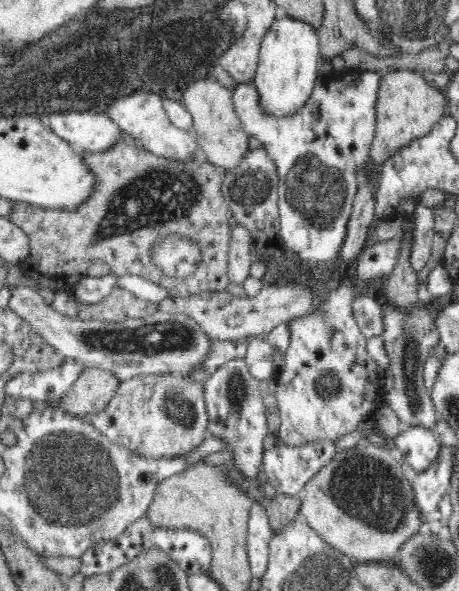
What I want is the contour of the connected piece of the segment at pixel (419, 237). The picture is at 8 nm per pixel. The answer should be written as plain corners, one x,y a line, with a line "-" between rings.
417,203
413,212
414,231
411,237
411,251
409,251
409,260
411,266
417,271
425,268
429,257
434,252
434,247
438,244
437,233
435,231
435,213
433,209

